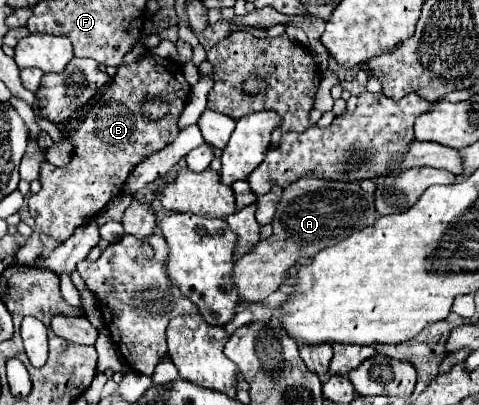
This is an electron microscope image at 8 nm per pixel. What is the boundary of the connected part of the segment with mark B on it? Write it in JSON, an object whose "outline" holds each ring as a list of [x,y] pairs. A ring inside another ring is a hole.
{"outline":[[[146,53],[130,65],[120,65],[114,81],[102,91],[98,101],[88,109],[80,127],[68,135],[74,145],[72,161],[66,167],[54,167],[52,163],[42,165],[40,183],[42,191],[28,199],[30,215],[36,221],[36,233],[46,233],[52,239],[64,243],[72,237],[74,229],[92,219],[106,203],[122,193],[122,187],[130,171],[146,157],[178,135],[178,117],[188,101],[190,85],[184,79],[182,65],[172,63],[172,59],[162,59],[158,55]],[[160,93],[170,103],[170,113],[154,123],[148,123],[142,113],[142,99],[146,95]]]}

